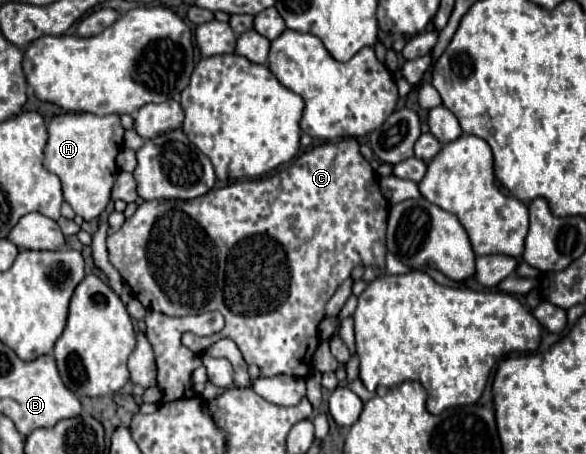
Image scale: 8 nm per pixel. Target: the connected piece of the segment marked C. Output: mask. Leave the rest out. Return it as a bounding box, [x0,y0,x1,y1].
[107,139,389,377]

